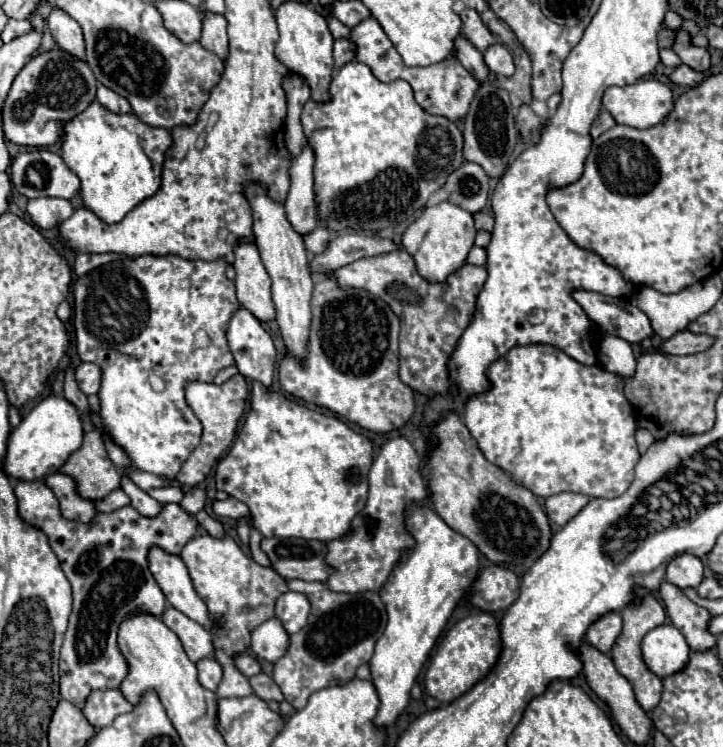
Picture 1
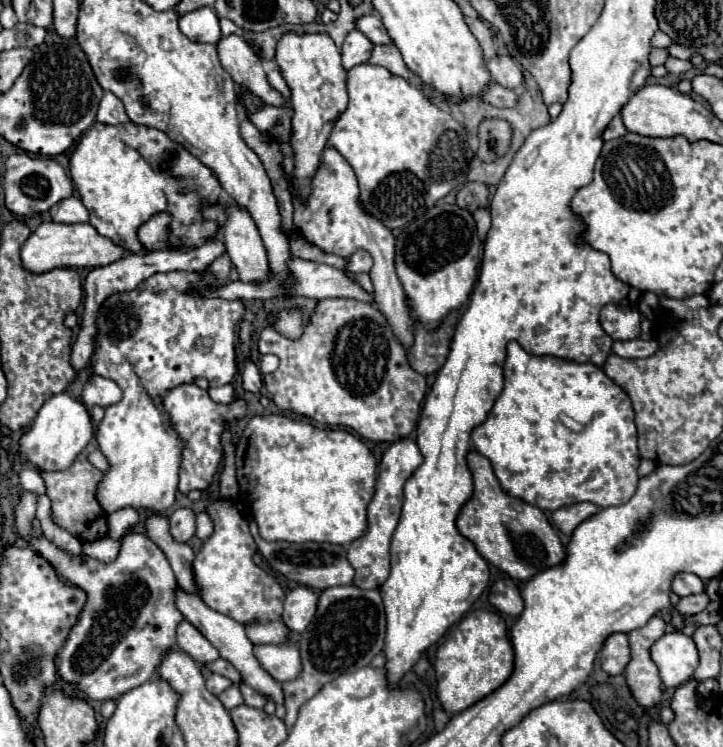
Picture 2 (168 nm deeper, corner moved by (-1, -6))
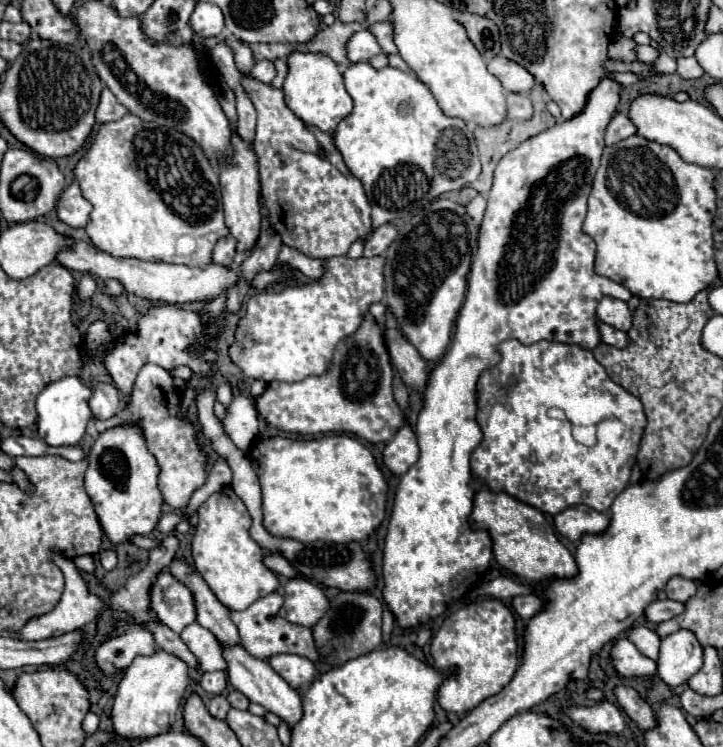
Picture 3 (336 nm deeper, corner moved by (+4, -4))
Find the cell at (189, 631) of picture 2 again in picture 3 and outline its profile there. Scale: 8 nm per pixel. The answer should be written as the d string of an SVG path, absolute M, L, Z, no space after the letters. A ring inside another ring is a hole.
M199 623L187 625L181 631L181 639L189 647L189 651L197 657L197 663L199 663L201 671L227 669L227 663L223 659L221 643L217 641L217 637L209 629L201 627Z

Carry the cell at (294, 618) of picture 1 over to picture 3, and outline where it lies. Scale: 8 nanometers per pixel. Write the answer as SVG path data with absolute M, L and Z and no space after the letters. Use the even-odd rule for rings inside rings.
M303 577L289 579L283 597L285 603L281 607L281 617L303 627L313 627L329 609L329 599L321 587Z

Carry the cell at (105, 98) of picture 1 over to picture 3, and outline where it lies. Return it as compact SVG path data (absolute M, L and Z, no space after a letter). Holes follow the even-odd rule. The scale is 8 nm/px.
M105 87L101 93L101 101L97 107L97 121L99 123L109 123L109 121L119 121L123 115L127 115L127 107L123 107L115 95Z

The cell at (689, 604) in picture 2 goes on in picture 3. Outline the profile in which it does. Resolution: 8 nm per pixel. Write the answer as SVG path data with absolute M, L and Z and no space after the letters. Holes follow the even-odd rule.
M665 599L665 601L653 601L645 607L645 617L647 621L651 623L663 623L663 621L669 621L673 619L675 615L683 613L685 605L679 603L679 601L671 601L671 599Z

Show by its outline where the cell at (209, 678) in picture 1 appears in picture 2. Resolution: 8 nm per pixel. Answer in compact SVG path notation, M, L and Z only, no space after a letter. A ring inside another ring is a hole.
M212 673L212 675L208 675L208 679L206 679L206 689L210 691L210 693L214 693L214 695L220 695L226 687L230 687L232 683L230 683L230 679L226 679L226 677L222 677L222 675L216 675L216 673Z

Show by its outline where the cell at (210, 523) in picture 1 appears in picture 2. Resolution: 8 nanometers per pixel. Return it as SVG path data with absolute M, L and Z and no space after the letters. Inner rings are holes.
M202 511L198 515L198 523L196 523L196 537L200 537L202 541L210 539L210 535L214 533L214 523L210 519L210 515L206 511Z

